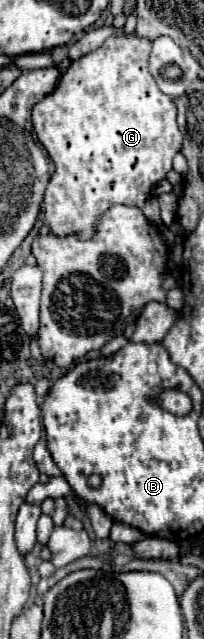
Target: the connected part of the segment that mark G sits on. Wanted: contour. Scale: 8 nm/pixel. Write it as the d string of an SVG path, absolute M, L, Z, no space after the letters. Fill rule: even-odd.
M114 34L110 38L104 40L104 44L88 54L84 54L82 58L78 60L72 60L70 68L66 72L62 72L60 76L60 82L58 86L54 88L54 92L50 92L44 100L40 100L34 108L32 108L32 122L34 122L34 132L38 136L38 142L48 150L56 170L46 186L46 192L44 192L44 224L50 228L50 234L52 236L58 236L58 238L64 238L64 236L76 236L78 240L90 240L94 234L96 234L96 228L98 228L98 222L100 222L100 216L116 206L116 204L126 204L126 206L138 206L142 208L146 204L146 200L152 196L152 190L156 188L156 184L166 178L166 174L172 170L172 158L174 154L180 150L180 144L182 144L182 132L178 130L178 124L176 124L176 106L174 106L174 100L164 94L154 76L150 74L148 70L148 56L150 56L150 48L152 48L152 42L148 38L142 38L138 34Z

